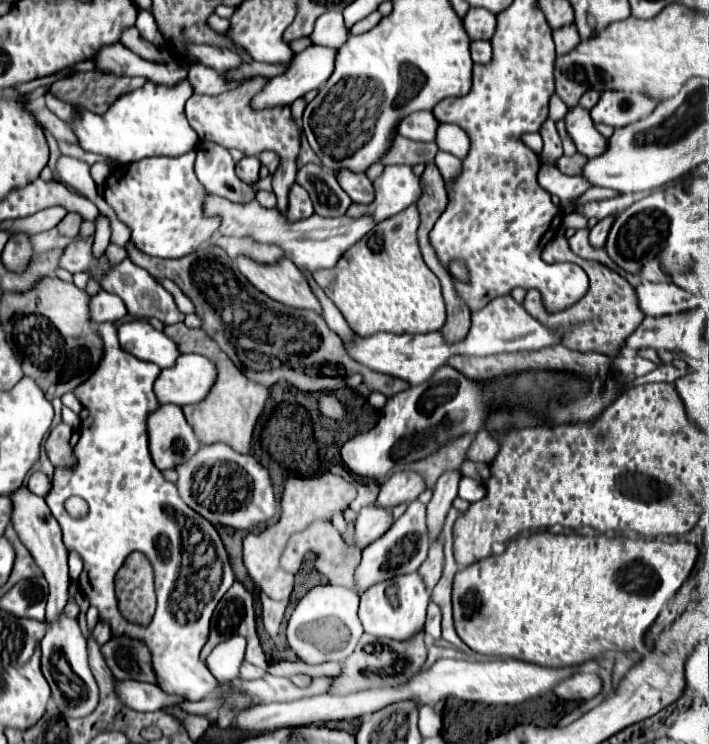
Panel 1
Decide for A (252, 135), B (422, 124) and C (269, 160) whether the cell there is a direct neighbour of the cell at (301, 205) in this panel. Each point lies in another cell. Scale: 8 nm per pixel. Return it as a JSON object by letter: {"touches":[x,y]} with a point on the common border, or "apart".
{"A":{"touches":[287,198]},"B":"apart","C":"apart"}

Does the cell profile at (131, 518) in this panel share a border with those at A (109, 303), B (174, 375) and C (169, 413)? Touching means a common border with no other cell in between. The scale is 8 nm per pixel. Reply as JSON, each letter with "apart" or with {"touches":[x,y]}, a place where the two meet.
{"A":{"touches":[104,321]},"B":{"touches":[153,386]},"C":{"touches":[147,438]}}

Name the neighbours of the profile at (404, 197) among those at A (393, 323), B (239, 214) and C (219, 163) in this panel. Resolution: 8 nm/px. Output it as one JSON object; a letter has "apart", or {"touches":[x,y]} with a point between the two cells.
{"A":{"touches":[396,213]},"B":{"touches":[361,216]},"C":"apart"}

